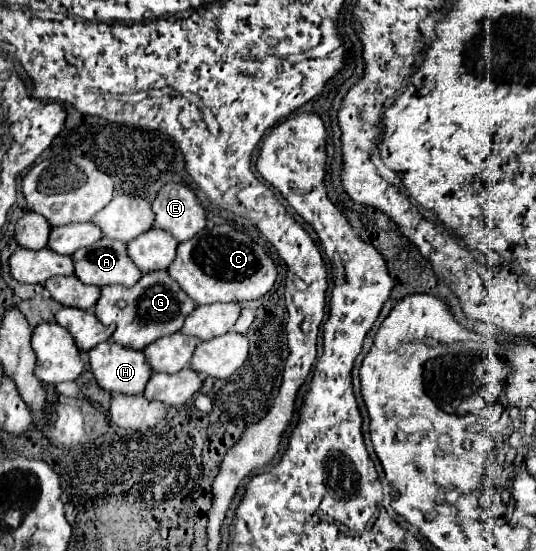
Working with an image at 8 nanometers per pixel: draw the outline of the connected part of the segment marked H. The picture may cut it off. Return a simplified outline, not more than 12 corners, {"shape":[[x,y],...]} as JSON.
{"shape":[[113,340],[89,350],[89,370],[111,394],[141,394],[143,352]]}

